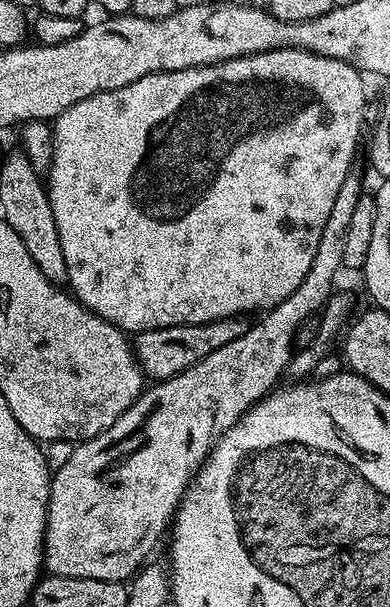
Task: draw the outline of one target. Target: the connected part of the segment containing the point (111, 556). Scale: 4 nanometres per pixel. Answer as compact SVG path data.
M350 174L345 182L341 182L333 210L329 210L329 218L325 221L325 230L321 230L321 242L317 242L313 266L309 266L305 282L301 282L301 286L297 286L297 290L293 290L285 302L266 309L258 317L259 324L252 323L245 334L241 334L241 338L233 338L233 342L221 346L221 350L213 350L213 354L209 354L209 358L201 358L197 366L168 380L152 383L135 399L133 406L129 406L129 410L125 410L125 414L121 414L121 418L109 426L109 430L86 442L76 443L69 462L54 469L43 535L43 566L50 575L127 582L143 568L148 559L146 556L158 546L162 536L164 539L191 477L199 471L200 465L211 453L212 446L222 438L221 430L207 430L215 432L215 436L203 432L201 436L205 438L197 438L199 434L183 434L181 428L191 424L189 400L252 400L255 404L280 383L279 375L286 370L291 360L291 347L295 344L299 327L326 304L336 287L335 275L343 268L346 231L349 230L353 209L365 192L356 176Z

